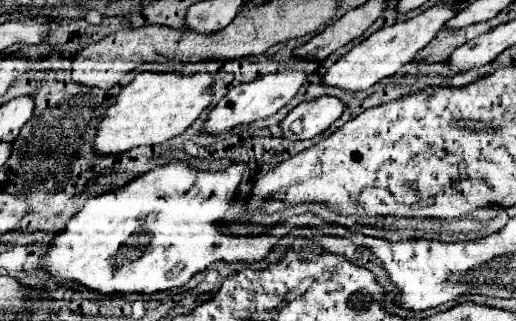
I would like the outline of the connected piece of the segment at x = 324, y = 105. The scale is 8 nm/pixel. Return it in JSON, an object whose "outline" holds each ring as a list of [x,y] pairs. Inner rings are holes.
{"outline":[[[319,96],[315,100],[309,102],[301,102],[299,106],[295,106],[287,118],[281,122],[283,128],[283,136],[289,140],[305,140],[305,138],[313,138],[317,134],[321,134],[323,130],[327,130],[335,120],[341,118],[341,114],[345,112],[347,104],[335,96]],[[299,118],[305,118],[303,122],[303,132],[295,134],[291,132],[291,124]]]}

